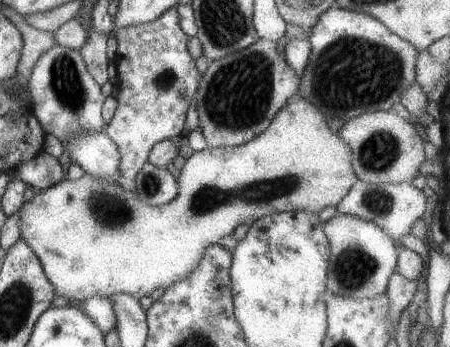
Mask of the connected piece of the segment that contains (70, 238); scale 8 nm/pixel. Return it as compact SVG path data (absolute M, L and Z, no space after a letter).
M302 96L295 99L294 102L284 103L284 106L274 115L272 122L248 142L231 147L207 146L200 151L193 151L180 170L176 196L165 205L156 206L143 203L137 193L134 192L134 188L130 191L128 184L116 179L97 179L88 173L83 173L80 178L75 180L61 180L36 194L31 200L24 201L21 204L18 210L20 219L19 238L23 238L32 249L32 252L38 257L56 296L63 296L71 300L72 303L77 303L92 295L109 297L116 293L124 293L139 300L142 296L149 295L155 288L164 290L171 284L185 279L187 274L196 268L203 250L210 245L217 244L226 235L232 235L234 228L239 224L246 224L249 227L260 217L284 211L303 211L316 215L326 206L335 206L337 202L340 202L346 196L348 189L357 181L357 178L351 165L350 147L338 136L337 132L332 131L326 123L327 120L328 118L320 112L319 108L316 108Z

